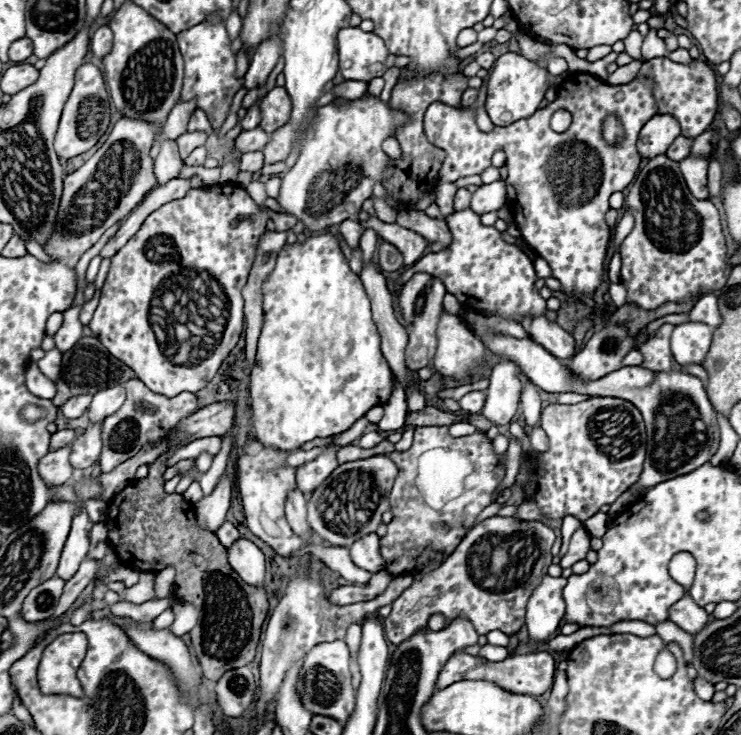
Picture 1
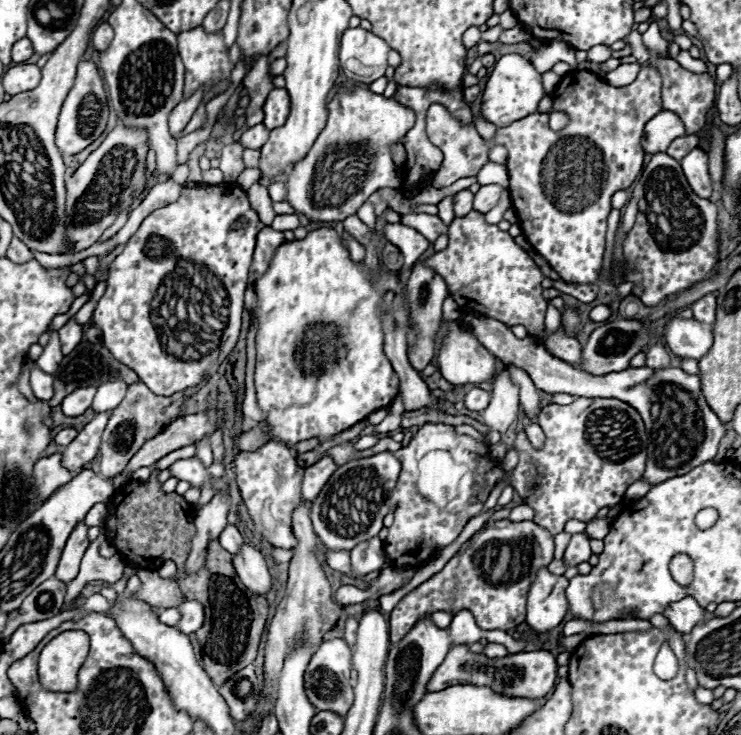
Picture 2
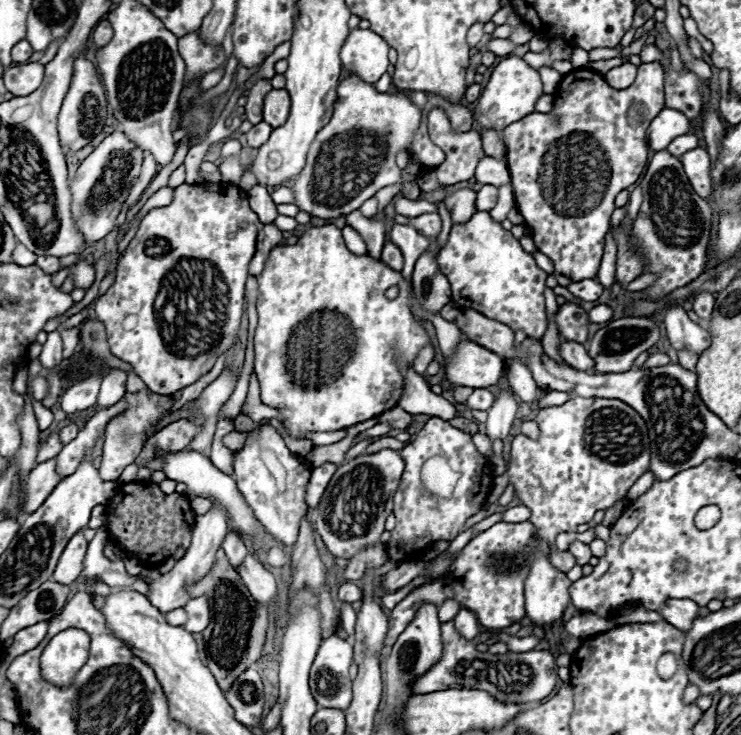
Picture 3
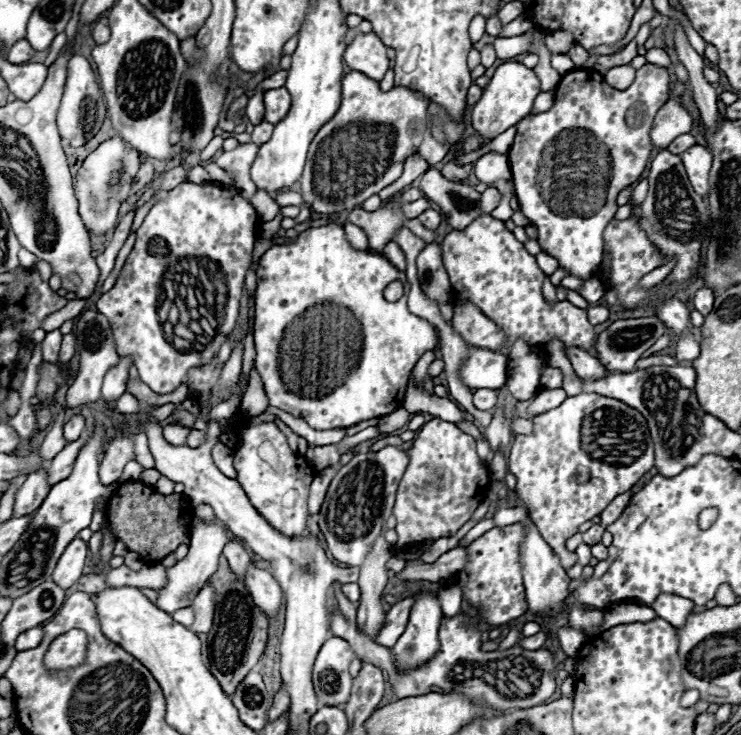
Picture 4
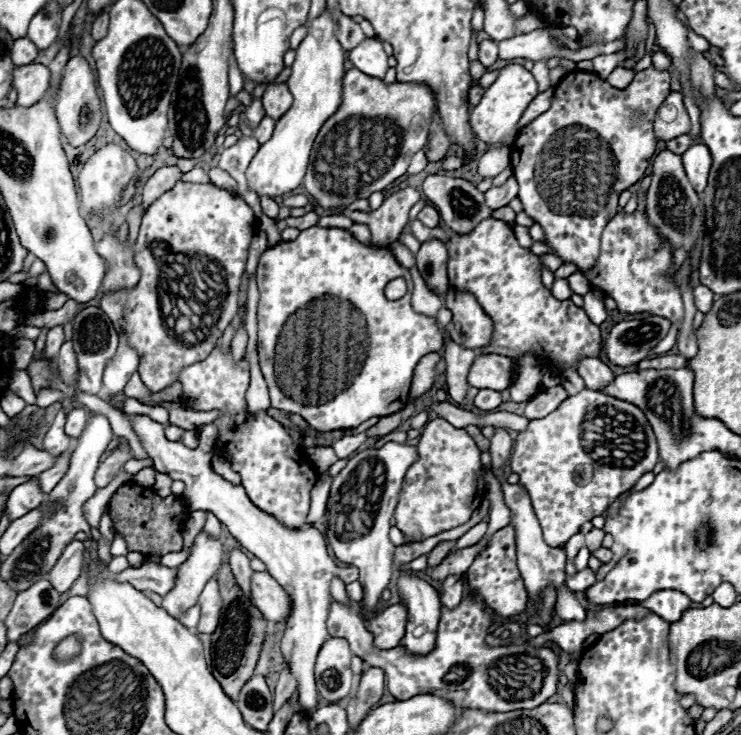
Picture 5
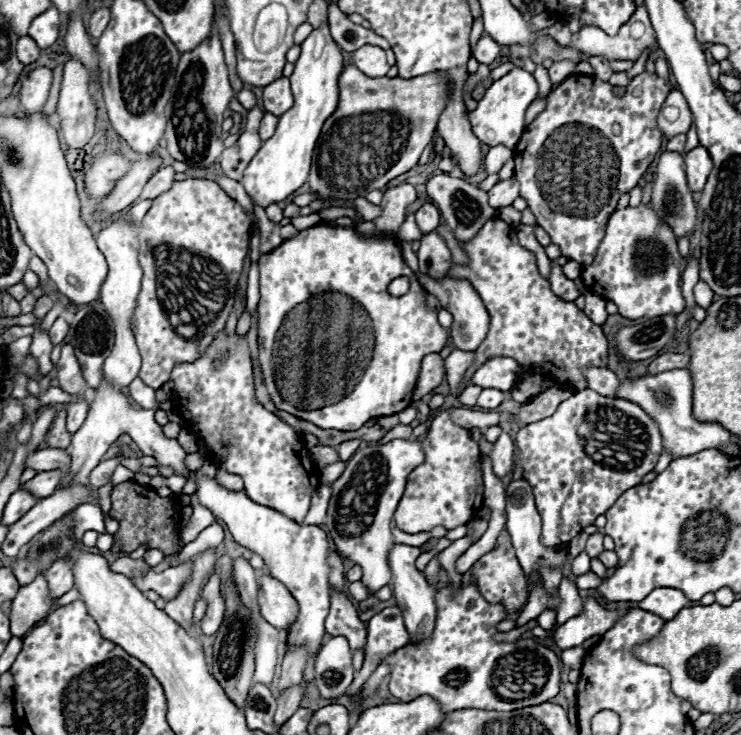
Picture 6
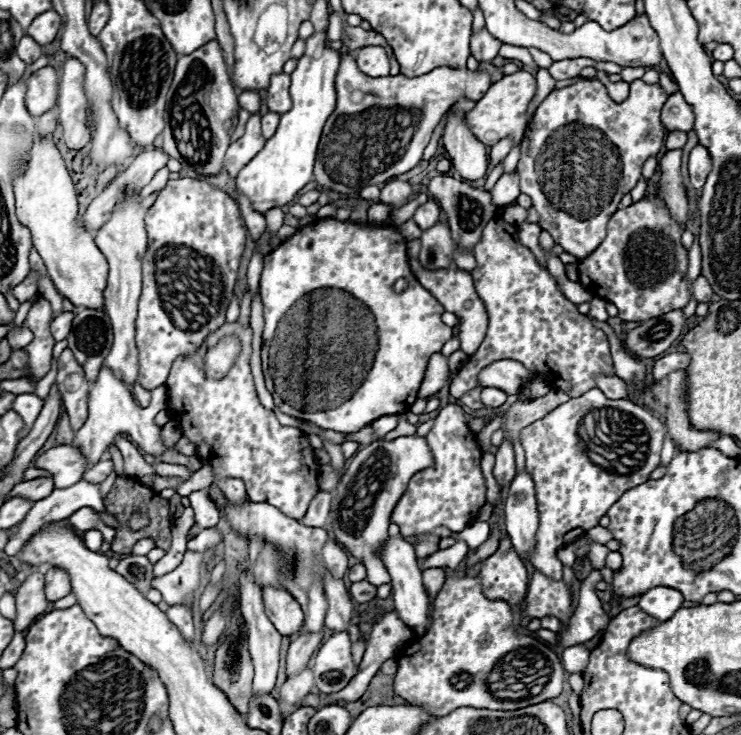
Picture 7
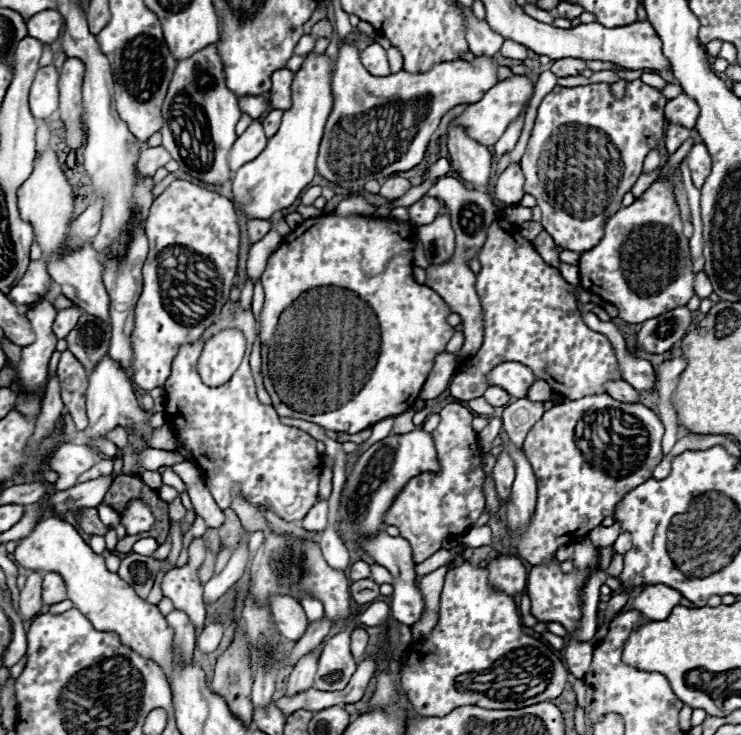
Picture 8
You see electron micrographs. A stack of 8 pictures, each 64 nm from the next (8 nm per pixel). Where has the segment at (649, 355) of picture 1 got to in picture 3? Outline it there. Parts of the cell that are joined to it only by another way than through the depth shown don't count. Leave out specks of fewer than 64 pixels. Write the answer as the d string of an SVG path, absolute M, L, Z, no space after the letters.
M654 352L650 354L650 358L644 362L642 368L654 368L654 366L666 366L670 364L670 356L668 354L662 354L662 352Z

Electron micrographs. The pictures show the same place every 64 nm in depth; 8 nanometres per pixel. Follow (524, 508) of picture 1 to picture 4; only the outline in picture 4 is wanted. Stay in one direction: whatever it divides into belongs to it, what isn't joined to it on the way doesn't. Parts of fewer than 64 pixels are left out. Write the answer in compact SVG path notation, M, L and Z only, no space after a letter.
M498 508L494 512L494 526L508 526L524 520L526 510L522 508Z

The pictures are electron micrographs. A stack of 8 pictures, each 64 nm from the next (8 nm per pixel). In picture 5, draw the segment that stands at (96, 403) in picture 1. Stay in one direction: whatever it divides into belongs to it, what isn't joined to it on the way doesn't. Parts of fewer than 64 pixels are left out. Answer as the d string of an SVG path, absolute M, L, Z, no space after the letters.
M120 334L120 344L114 358L104 368L104 392L108 396L116 396L124 390L130 376L138 370L138 354L128 344L126 334Z

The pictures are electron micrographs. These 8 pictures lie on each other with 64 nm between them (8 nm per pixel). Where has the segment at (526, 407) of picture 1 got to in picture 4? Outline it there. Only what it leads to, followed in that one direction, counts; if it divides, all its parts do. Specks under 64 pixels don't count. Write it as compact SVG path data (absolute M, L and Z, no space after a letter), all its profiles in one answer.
M516 342L514 344L514 350L512 350L512 356L510 358L516 358L510 366L510 376L508 376L508 390L510 394L516 398L516 400L530 400L538 394L538 388L540 388L540 372L542 372L542 366L544 362L532 352L532 348L528 348L524 342Z

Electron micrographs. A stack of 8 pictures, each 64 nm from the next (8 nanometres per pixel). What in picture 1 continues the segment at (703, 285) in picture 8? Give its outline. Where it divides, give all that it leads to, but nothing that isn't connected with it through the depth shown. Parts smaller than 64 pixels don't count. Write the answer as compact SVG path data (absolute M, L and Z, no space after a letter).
M704 294L696 304L694 308L690 310L690 320L692 322L702 322L702 324L708 324L708 326L720 326L722 318L720 318L720 312L718 312L718 302L716 302L716 296L714 294Z

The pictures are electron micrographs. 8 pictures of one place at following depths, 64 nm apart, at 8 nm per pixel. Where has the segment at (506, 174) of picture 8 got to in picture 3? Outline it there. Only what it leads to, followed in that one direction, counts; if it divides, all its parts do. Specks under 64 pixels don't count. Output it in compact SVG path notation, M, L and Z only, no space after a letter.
M484 186L476 198L476 210L490 212L496 206L496 200L498 200L498 188L496 186Z

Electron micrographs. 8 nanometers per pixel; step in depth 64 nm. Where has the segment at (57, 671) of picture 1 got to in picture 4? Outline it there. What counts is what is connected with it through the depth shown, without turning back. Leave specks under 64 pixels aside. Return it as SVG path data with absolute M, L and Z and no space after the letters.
M70 630L62 636L58 636L44 658L46 666L50 670L64 670L68 666L78 666L84 662L84 650L86 650L86 634L82 630Z

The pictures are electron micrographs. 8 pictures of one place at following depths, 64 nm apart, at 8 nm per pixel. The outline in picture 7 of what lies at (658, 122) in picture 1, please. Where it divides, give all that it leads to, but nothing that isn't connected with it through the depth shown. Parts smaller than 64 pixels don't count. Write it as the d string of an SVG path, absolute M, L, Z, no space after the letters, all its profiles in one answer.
M680 92L668 96L662 108L662 124L666 130L690 132L694 126L694 110Z

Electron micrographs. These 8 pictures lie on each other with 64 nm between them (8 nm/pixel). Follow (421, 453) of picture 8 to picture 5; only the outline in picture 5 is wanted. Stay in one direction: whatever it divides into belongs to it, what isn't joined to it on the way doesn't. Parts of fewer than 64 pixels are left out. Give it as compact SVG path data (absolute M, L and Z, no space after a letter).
M388 442L382 448L368 448L354 454L348 460L346 468L338 476L334 476L332 482L322 524L326 526L326 536L332 544L336 558L360 570L358 582L364 588L364 620L376 616L374 608L380 600L382 590L392 578L392 554L396 546L388 538L390 518L394 516L394 508L398 504L404 474L416 460L416 446Z

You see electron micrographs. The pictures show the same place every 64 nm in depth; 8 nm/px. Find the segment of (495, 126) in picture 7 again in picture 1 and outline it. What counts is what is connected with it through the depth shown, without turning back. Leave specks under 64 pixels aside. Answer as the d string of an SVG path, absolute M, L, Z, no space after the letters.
M508 52L508 54L500 56L492 66L484 106L486 106L490 120L496 126L508 126L512 122L532 116L538 110L540 102L544 100L544 94L548 88L550 86L546 82L546 70L538 68L534 62L526 60L524 56L520 56L516 52Z

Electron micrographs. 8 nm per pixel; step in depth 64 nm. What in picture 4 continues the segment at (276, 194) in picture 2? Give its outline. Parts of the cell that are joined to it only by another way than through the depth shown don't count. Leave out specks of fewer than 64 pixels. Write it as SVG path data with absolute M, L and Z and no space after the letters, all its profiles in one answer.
M278 192L276 202L280 206L302 206L304 204L304 200L302 200L302 196L298 192Z

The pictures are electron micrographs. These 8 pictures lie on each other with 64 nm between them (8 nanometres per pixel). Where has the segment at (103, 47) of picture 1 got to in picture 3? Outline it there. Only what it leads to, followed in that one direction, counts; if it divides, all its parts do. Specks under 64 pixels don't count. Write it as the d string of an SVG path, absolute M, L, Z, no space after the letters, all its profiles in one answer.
M100 20L92 30L92 40L96 46L106 46L112 40L112 26L108 20Z

